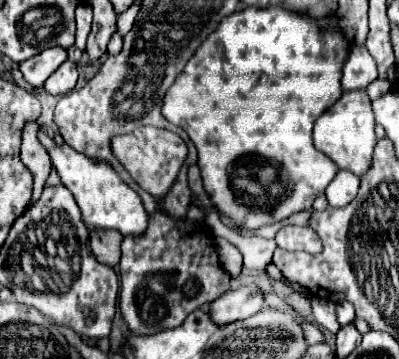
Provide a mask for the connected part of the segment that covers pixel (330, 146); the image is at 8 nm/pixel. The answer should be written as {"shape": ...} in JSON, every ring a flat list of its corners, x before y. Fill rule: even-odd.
{"shape":[[352,90,344,92,342,98,324,112,314,124,314,146,326,154,338,168,350,170,358,178,368,172,372,166,376,134,374,134,374,116,372,104,366,90]]}

